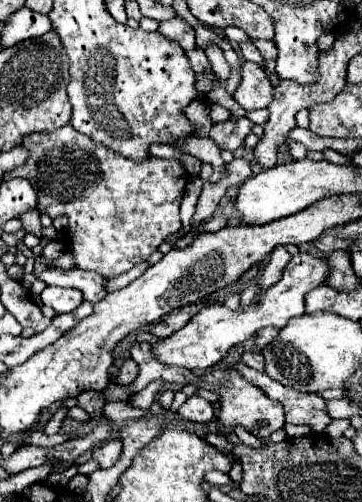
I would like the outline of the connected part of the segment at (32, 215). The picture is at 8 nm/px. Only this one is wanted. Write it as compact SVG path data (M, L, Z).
M36 209L34 211L28 211L26 215L22 213L18 219L22 221L22 229L26 233L32 233L32 235L44 239L44 235L42 235L42 223L40 223L40 213Z

